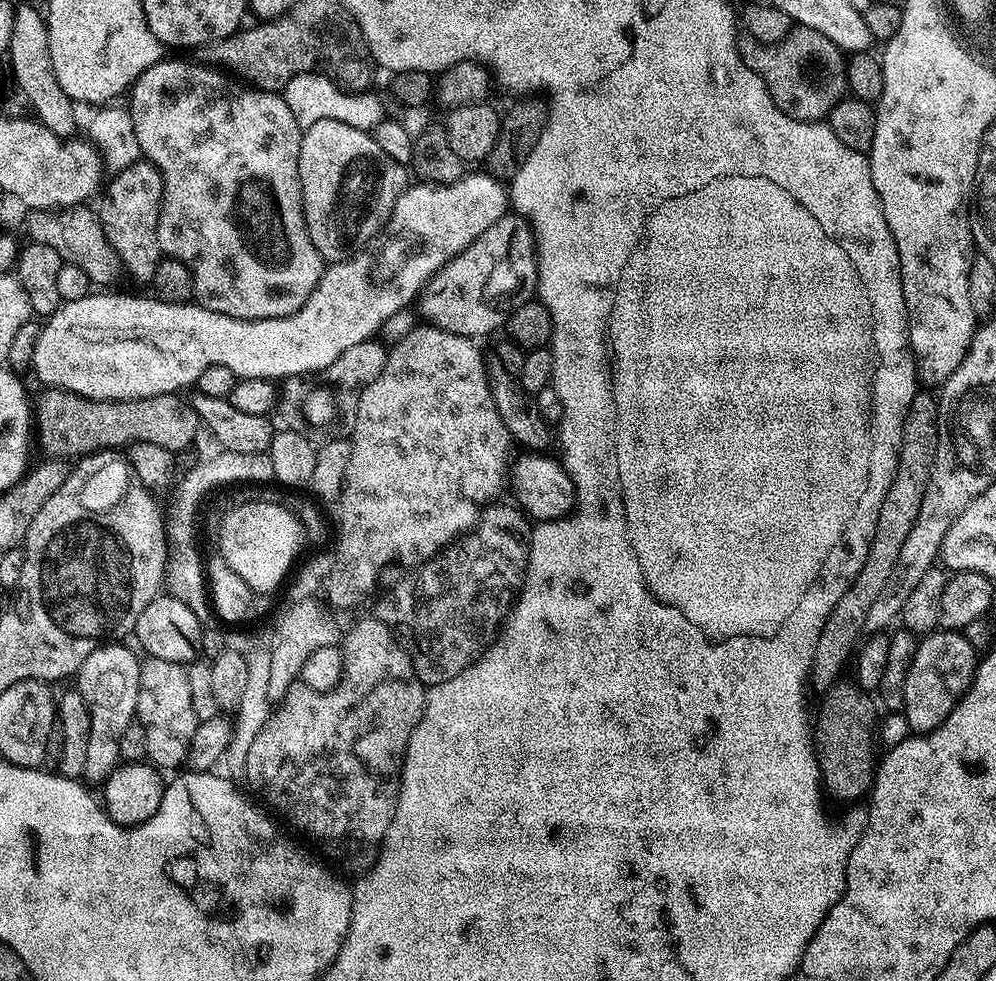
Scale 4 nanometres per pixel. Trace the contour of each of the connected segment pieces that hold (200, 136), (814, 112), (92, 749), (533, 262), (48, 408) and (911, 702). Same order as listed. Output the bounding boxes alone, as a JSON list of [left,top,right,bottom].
[[130,58,326,320],[736,27,848,121],[74,642,142,782],[418,214,538,338],[34,388,202,458],[902,630,978,733]]

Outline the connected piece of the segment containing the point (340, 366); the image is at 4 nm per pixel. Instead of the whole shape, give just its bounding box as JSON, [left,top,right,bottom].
[278,339,389,442]

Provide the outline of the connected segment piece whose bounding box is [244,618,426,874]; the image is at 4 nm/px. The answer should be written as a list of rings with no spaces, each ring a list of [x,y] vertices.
[[[371,618],[372,620],[360,620],[352,629],[345,631],[342,636],[342,651],[344,653],[344,673],[329,692],[310,690],[305,684],[299,682],[292,684],[290,690],[284,695],[283,700],[275,707],[269,715],[268,721],[258,730],[258,738],[250,745],[250,754],[246,754],[244,763],[244,780],[249,784],[274,811],[280,816],[285,816],[300,832],[305,832],[330,859],[336,864],[341,864],[348,872],[363,874],[369,872],[380,857],[380,848],[392,824],[396,813],[396,803],[400,797],[400,775],[404,769],[404,755],[410,742],[410,734],[414,734],[414,726],[424,713],[424,693],[426,685],[418,678],[418,674],[412,665],[412,659],[408,657],[408,651],[400,645],[399,640],[389,628],[384,625],[383,620]]]

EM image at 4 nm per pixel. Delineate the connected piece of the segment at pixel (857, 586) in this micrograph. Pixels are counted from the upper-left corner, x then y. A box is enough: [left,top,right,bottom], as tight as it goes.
[807,390,940,694]

